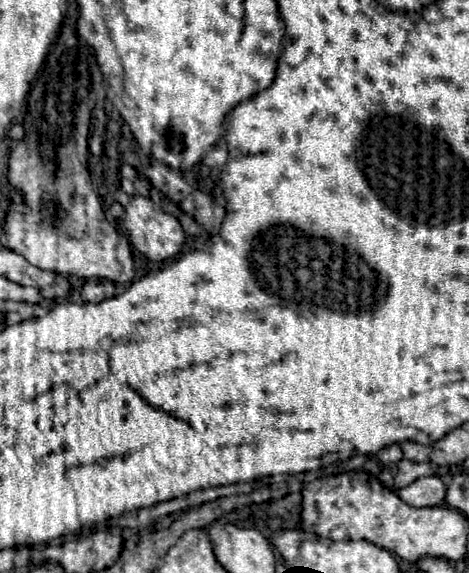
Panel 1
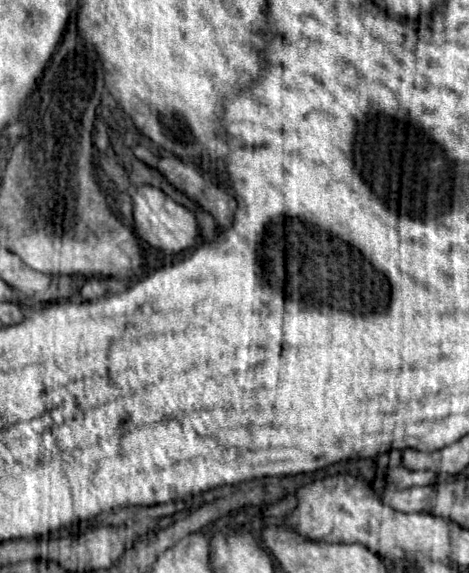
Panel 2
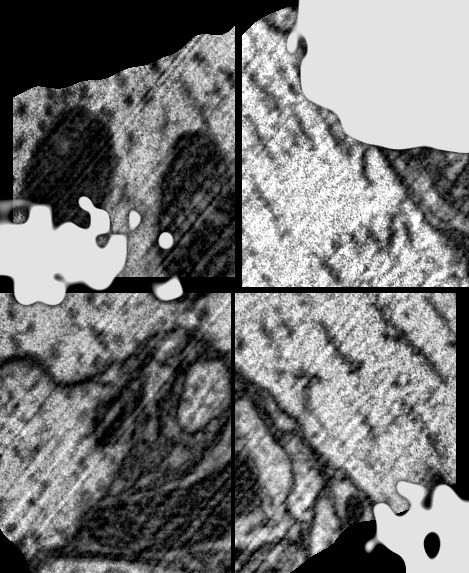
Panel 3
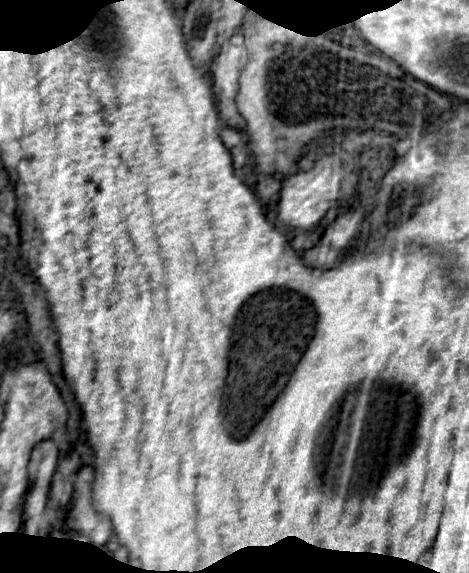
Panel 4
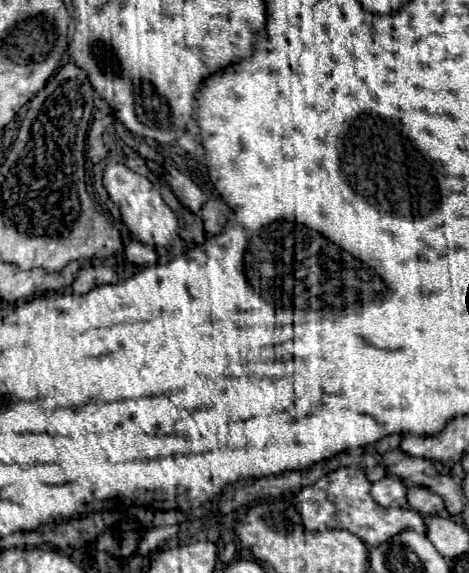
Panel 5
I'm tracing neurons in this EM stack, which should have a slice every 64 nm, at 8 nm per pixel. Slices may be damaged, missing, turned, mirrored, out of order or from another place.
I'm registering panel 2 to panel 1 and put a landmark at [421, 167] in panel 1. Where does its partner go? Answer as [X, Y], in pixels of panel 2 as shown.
[415, 165]

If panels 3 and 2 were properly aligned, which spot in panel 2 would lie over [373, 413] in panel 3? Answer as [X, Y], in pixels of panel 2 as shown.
[60, 374]

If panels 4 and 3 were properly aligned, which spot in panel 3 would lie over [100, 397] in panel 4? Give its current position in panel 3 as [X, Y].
[336, 141]

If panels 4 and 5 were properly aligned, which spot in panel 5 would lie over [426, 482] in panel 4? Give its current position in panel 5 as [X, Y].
[432, 114]

